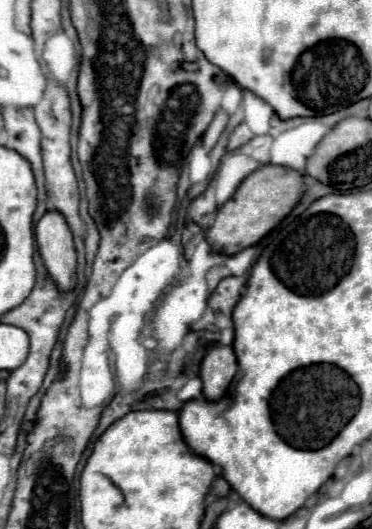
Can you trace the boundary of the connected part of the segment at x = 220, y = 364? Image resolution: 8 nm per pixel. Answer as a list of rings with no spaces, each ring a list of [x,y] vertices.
[[[210,346],[200,366],[200,378],[204,382],[204,398],[208,402],[220,400],[232,378],[236,376],[238,364],[232,346]]]

